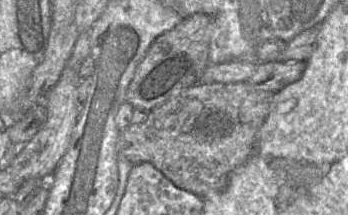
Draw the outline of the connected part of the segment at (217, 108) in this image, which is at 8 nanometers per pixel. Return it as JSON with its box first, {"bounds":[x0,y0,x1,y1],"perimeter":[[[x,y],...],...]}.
{"bounds":[119,82,274,198],"perimeter":[[[247,82],[197,84],[150,110],[143,123],[130,124],[121,130],[119,156],[133,164],[148,162],[176,187],[203,198],[210,197],[222,192],[227,187],[230,173],[255,153],[258,134],[271,110],[274,94]]]}

